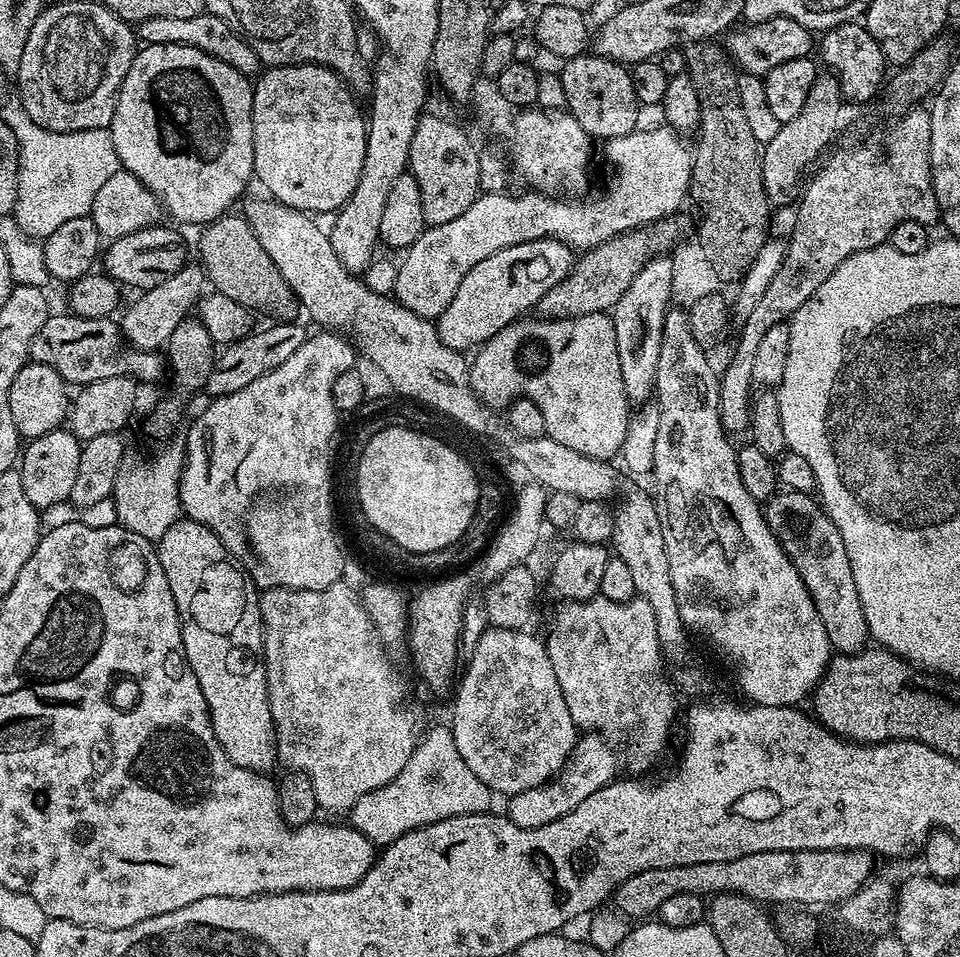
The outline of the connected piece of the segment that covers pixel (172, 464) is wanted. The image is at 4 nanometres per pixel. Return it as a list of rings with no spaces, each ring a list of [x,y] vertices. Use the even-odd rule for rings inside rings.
[[[179,443],[171,444],[164,446],[169,448],[162,449],[149,460],[121,460],[110,497],[116,507],[120,527],[134,534],[142,534],[142,538],[153,542],[159,542],[162,534],[166,534],[166,530],[170,530],[170,526],[174,526],[182,516],[180,479],[184,473],[184,450]]]

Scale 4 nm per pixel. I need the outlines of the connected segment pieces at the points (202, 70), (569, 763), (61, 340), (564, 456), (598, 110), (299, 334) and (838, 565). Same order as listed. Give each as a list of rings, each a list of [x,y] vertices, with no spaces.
[[[144,44],[126,70],[110,125],[121,169],[142,181],[174,219],[197,226],[217,220],[254,180],[252,90],[249,77],[194,46]]]
[[[586,734],[577,739],[575,747],[568,755],[566,763],[558,776],[542,787],[531,787],[509,797],[510,802],[505,815],[508,820],[523,829],[534,829],[557,821],[563,815],[574,810],[575,806],[590,798],[591,794],[600,790],[617,777],[618,760],[609,744],[598,734]]]
[[[71,314],[49,315],[48,320],[42,322],[42,330],[34,334],[34,342],[30,342],[28,359],[33,364],[58,370],[60,377],[69,386],[83,386],[115,376],[130,376],[137,382],[145,380],[146,383],[152,384],[163,376],[165,379],[166,376],[165,357],[159,351],[129,346],[122,339],[117,321],[107,316],[82,318]]]
[[[542,435],[538,438],[521,438],[521,442],[511,446],[516,453],[515,461],[522,461],[520,466],[528,471],[533,481],[540,484],[549,492],[565,492],[574,494],[582,500],[607,501],[608,496],[616,492],[616,472],[606,460],[592,460],[588,456],[578,454],[578,450],[570,450],[570,446],[562,446],[554,438]]]
[[[595,54],[570,56],[563,64],[564,69],[559,69],[558,74],[566,93],[566,111],[574,117],[578,126],[582,126],[582,130],[600,142],[622,138],[622,134],[637,131],[642,108],[634,94],[632,73],[625,65]]]
[[[272,322],[269,328],[264,328],[261,332],[259,330],[249,332],[241,340],[227,345],[217,355],[216,365],[212,367],[206,385],[206,392],[209,392],[209,397],[215,398],[234,394],[234,390],[242,390],[242,386],[250,386],[250,382],[262,378],[262,374],[282,366],[282,362],[286,362],[286,358],[290,358],[290,354],[294,354],[294,350],[302,346],[305,338],[306,331],[304,332],[300,322]]]
[[[780,490],[766,501],[762,511],[774,538],[778,538],[790,562],[794,562],[794,570],[798,570],[814,602],[814,610],[818,610],[818,618],[822,618],[822,626],[826,626],[826,638],[832,643],[833,653],[861,651],[870,640],[862,598],[858,598],[858,586],[854,586],[854,574],[850,558],[846,558],[846,546],[842,546],[842,534],[838,534],[838,526],[834,526],[824,505],[815,495]]]

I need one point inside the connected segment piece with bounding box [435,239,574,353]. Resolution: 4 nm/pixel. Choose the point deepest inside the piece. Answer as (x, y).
(503, 288)

